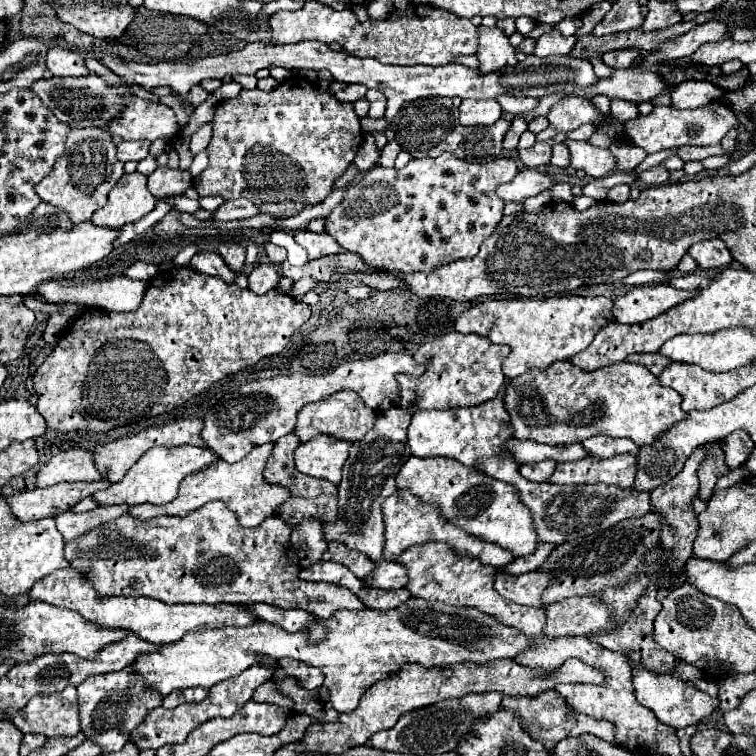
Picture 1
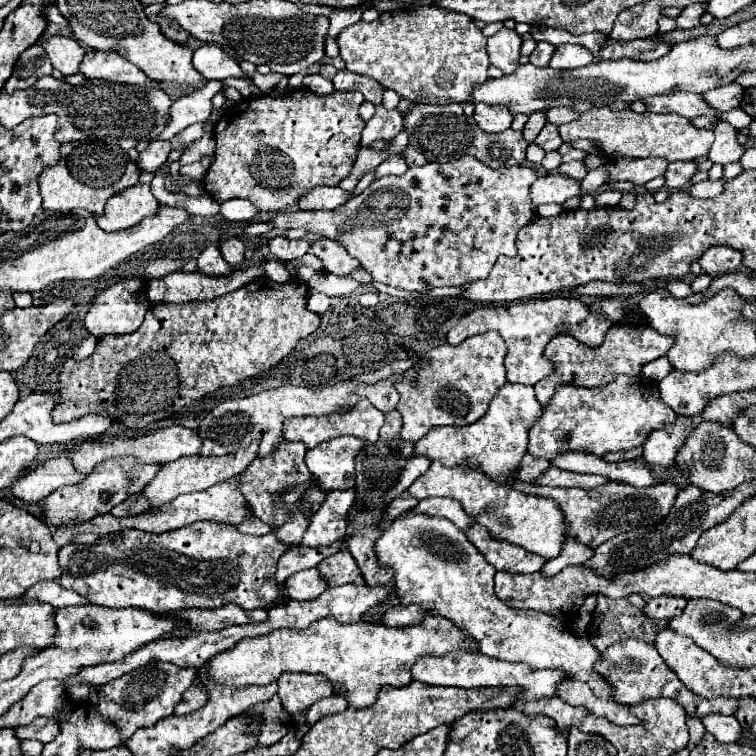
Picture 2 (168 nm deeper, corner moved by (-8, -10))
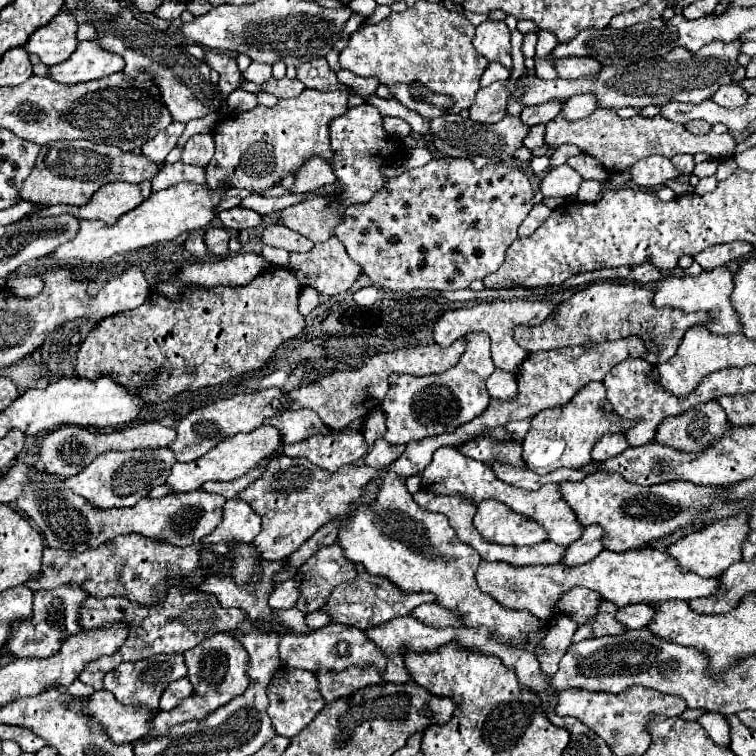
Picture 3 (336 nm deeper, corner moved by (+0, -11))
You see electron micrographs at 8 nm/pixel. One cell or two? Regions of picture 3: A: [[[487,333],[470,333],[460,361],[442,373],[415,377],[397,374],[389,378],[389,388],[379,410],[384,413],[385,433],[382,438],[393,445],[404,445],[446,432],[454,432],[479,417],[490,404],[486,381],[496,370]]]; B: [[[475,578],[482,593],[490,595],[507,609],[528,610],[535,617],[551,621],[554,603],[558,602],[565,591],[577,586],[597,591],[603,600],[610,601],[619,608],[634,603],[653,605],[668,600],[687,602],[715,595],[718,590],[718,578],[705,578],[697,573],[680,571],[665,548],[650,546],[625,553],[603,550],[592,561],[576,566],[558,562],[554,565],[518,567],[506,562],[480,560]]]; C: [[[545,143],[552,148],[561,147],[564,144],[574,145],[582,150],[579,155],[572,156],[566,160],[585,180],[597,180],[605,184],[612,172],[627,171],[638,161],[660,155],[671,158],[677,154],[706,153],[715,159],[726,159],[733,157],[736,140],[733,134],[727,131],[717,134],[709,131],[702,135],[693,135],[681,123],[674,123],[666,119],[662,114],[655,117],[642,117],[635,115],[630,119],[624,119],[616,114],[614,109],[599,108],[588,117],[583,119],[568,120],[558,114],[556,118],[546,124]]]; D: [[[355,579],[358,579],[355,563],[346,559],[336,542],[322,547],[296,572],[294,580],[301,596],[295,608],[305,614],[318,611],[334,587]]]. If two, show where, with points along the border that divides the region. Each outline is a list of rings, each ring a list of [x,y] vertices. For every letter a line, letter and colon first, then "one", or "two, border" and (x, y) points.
A: one
B: one
C: two, border (582, 152), (586, 152), (596, 158), (611, 172)
D: one

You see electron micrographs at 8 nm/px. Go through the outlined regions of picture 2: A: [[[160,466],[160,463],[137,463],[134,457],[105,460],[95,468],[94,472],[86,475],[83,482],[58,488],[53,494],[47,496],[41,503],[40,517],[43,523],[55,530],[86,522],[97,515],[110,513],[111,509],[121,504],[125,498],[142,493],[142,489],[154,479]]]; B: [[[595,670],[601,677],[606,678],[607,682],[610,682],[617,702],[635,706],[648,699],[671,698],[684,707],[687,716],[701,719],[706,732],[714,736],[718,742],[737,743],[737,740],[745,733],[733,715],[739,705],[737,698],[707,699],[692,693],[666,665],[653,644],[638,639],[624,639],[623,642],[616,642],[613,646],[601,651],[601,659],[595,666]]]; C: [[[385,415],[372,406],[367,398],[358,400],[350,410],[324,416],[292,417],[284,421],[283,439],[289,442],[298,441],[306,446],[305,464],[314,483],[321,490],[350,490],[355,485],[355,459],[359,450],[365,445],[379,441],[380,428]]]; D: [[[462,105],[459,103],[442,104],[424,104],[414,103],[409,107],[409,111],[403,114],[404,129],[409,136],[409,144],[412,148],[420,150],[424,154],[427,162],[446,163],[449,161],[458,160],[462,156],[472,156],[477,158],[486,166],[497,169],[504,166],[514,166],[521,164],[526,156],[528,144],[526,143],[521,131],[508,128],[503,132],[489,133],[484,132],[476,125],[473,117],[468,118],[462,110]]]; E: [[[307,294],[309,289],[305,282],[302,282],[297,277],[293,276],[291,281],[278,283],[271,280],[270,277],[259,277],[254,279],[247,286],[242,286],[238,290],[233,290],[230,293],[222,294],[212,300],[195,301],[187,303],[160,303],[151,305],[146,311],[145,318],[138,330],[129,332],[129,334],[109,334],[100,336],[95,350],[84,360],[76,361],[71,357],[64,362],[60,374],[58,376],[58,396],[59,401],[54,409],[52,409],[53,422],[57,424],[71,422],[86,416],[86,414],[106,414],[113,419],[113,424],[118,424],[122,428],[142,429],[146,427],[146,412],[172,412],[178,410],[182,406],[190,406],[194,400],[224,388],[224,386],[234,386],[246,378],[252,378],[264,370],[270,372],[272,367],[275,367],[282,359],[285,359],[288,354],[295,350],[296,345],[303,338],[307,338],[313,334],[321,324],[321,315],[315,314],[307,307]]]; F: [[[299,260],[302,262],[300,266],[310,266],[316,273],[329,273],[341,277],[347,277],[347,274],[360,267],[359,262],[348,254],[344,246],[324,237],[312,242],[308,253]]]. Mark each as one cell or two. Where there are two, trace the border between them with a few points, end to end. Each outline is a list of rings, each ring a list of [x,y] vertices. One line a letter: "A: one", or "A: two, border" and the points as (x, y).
A: one
B: two, border (732, 715), (708, 713), (700, 718)
C: two, border (365, 444), (353, 435), (342, 435), (332, 437), (307, 449)
D: one
E: one
F: two, border (307, 253), (314, 254), (327, 272)

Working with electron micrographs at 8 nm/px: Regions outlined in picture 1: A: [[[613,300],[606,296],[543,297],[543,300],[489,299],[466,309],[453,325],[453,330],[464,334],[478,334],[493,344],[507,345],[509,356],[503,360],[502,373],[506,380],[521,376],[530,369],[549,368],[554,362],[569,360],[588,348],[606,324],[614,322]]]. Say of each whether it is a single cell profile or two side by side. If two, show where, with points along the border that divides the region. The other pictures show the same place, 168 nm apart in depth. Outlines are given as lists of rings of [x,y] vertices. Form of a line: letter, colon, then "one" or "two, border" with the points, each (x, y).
A: one

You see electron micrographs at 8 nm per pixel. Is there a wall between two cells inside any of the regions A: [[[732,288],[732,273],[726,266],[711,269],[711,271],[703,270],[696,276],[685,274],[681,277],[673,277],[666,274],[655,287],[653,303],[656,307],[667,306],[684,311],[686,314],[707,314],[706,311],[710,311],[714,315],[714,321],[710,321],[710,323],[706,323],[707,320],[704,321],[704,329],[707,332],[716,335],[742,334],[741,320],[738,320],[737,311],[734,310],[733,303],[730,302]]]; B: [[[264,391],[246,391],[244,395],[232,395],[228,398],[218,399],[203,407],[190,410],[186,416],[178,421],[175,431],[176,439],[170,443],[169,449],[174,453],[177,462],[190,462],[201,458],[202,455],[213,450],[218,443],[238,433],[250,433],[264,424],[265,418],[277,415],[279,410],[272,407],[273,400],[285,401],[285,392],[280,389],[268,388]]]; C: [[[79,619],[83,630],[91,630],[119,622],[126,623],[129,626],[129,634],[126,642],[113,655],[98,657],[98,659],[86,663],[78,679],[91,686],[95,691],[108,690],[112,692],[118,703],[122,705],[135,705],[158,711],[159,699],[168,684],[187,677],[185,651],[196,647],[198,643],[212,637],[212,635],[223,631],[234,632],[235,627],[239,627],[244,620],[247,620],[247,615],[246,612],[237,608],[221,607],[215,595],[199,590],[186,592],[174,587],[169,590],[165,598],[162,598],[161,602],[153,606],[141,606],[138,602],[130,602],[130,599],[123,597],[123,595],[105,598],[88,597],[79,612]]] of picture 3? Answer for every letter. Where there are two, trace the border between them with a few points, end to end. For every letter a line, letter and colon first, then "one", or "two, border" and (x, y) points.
A: one
B: one
C: two, border (183, 654), (155, 653), (143, 659), (120, 662), (103, 677), (102, 686), (105, 689)

